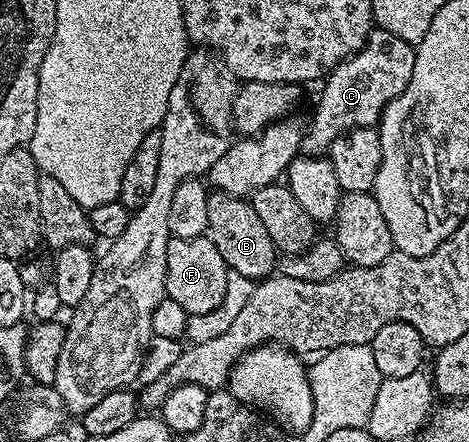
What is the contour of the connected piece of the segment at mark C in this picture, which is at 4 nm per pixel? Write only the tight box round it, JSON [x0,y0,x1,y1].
[302,28,416,156]

